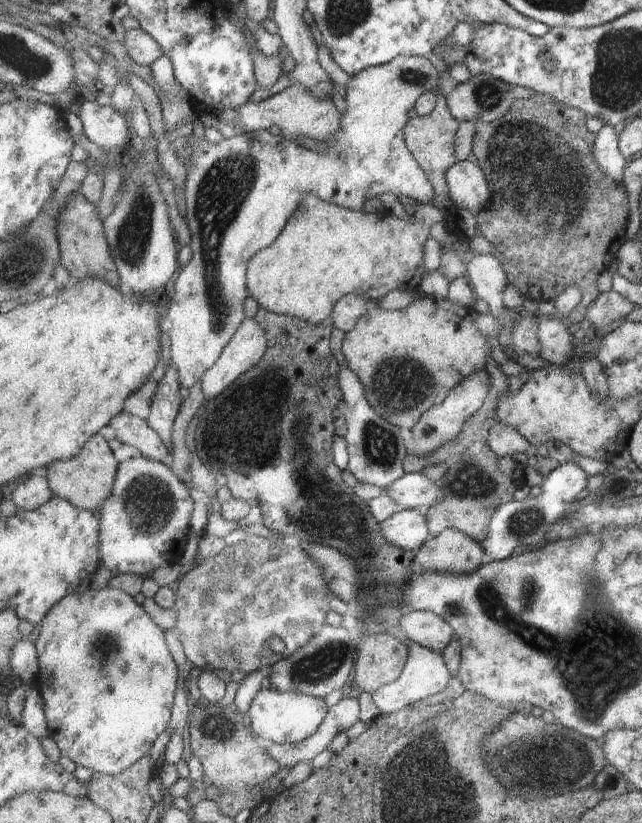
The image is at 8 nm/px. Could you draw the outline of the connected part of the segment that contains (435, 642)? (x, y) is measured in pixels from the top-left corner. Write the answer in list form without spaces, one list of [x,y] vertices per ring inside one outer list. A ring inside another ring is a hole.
[[[412,610],[402,616],[404,631],[413,642],[442,653],[455,636],[453,627],[433,611]]]

